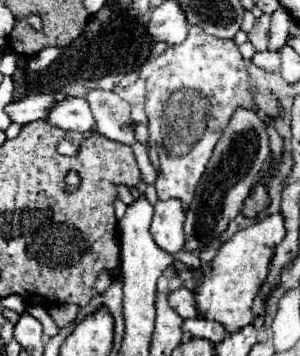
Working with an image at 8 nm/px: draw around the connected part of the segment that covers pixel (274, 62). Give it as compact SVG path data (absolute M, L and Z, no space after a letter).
M261 51L255 53L255 57L251 59L253 65L269 71L269 73L277 73L279 65L281 65L281 51Z

